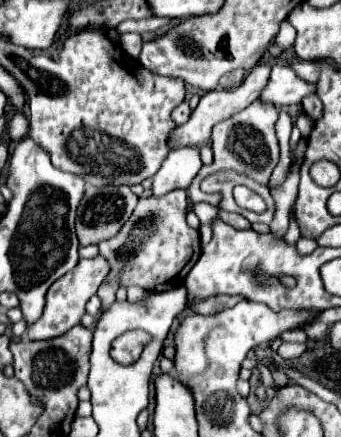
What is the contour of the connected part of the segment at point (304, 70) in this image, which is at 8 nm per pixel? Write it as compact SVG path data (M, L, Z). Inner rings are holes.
M294 61L294 63L290 63L290 67L304 81L308 81L308 83L318 81L318 67L312 61Z

